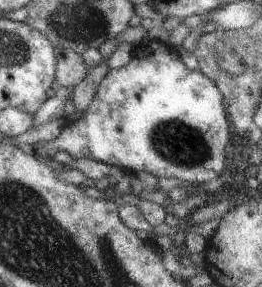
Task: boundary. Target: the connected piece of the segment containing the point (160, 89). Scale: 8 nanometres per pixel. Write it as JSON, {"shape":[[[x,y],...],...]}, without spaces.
{"shape":[[[152,38],[134,48],[130,63],[109,71],[78,121],[68,121],[58,137],[36,143],[33,148],[35,155],[44,160],[54,161],[56,152],[66,151],[76,160],[89,158],[101,161],[128,174],[148,173],[156,178],[174,177],[189,184],[206,183],[227,174],[225,154],[231,125],[228,125],[224,111],[224,98],[219,87],[207,75],[186,68],[176,48]]]}

